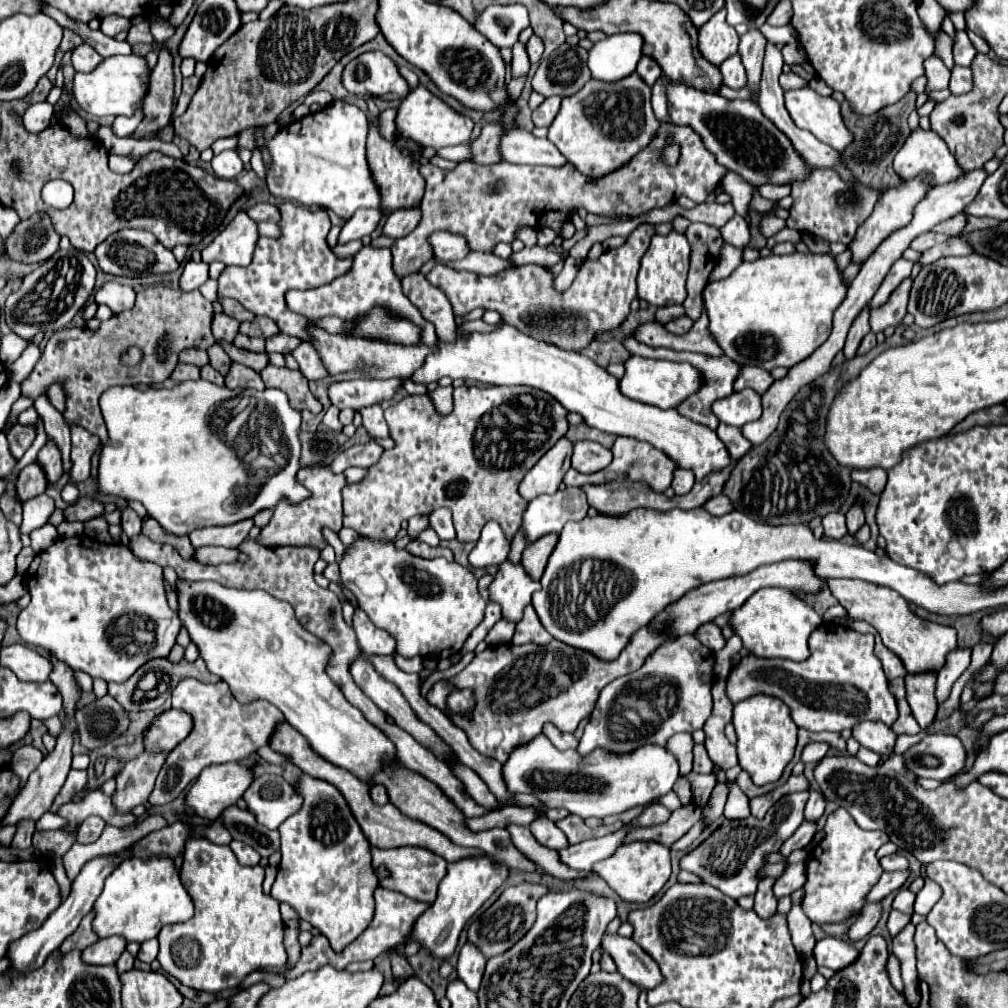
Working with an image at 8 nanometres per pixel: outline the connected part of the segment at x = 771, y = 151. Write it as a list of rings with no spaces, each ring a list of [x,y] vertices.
[[[669,82],[665,94],[669,120],[677,126],[693,128],[701,136],[705,148],[715,154],[717,162],[727,170],[737,172],[751,186],[759,188],[763,184],[791,184],[809,172],[787,136],[783,136],[783,132],[779,132],[775,124],[763,116],[763,112],[759,112],[759,106],[755,102],[727,100],[719,94],[705,90],[701,92],[679,82]]]

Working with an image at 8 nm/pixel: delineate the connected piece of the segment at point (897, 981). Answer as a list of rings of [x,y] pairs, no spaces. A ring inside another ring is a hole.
[[[889,956],[889,962],[887,962],[887,970],[889,970],[889,976],[891,976],[891,982],[893,986],[903,992],[903,980],[901,980],[901,962],[897,956]]]

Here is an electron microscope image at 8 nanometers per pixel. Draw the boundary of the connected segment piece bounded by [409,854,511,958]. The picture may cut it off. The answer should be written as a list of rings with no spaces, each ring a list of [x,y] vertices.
[[[489,854],[471,856],[471,858],[463,858],[463,860],[449,864],[447,874],[439,884],[437,900],[431,904],[431,908],[427,912],[423,912],[419,916],[419,920],[413,926],[409,940],[419,940],[421,946],[427,948],[435,956],[441,956],[441,958],[451,956],[455,946],[457,946],[457,940],[459,940],[459,934],[461,934],[465,922],[507,880],[509,872],[511,872],[511,868],[505,862],[501,862]]]

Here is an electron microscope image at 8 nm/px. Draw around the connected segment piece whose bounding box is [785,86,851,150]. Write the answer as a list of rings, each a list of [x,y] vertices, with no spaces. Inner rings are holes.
[[[803,86],[785,92],[785,108],[799,128],[809,130],[831,148],[843,150],[851,144],[851,132],[847,132],[839,114],[839,102],[833,98],[823,98],[809,86]]]

